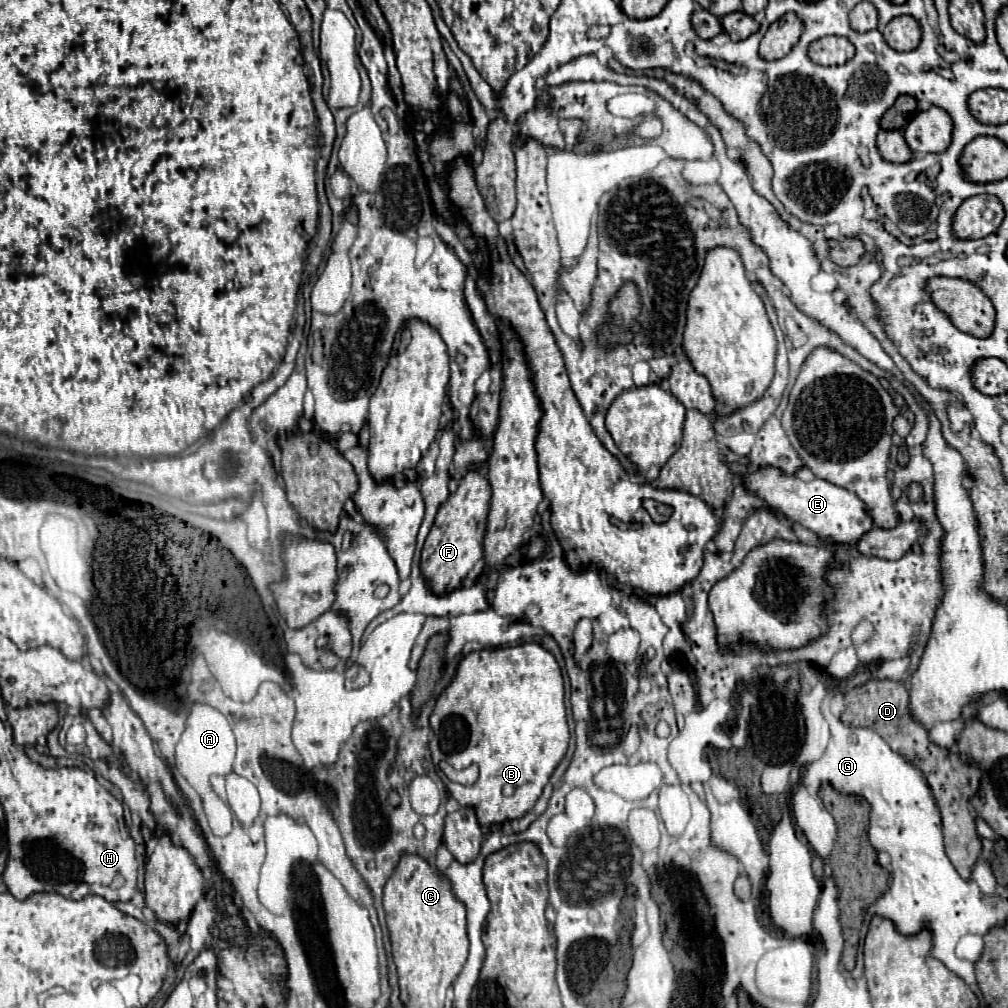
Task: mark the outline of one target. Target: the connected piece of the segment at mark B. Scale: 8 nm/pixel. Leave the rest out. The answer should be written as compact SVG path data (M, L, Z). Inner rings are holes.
M525 643L517 647L483 649L469 653L457 667L457 675L451 685L441 693L431 715L431 755L435 767L447 761L455 769L479 765L479 779L471 787L455 785L445 777L449 795L461 805L475 809L477 821L483 829L503 825L505 821L521 819L533 809L541 797L545 783L553 769L559 765L567 751L569 727L563 705L563 677L555 657L537 643Z

